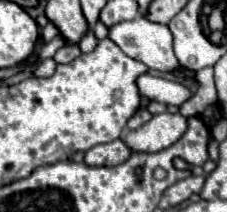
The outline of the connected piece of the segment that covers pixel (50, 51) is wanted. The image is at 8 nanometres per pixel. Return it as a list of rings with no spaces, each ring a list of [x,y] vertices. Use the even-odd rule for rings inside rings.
[[[56,36],[54,40],[46,42],[46,44],[40,48],[40,52],[38,52],[38,60],[52,58],[52,56],[56,54],[56,50],[58,50],[58,48],[62,48],[62,46],[66,46],[66,44],[64,44],[64,40],[60,40],[60,36]]]

